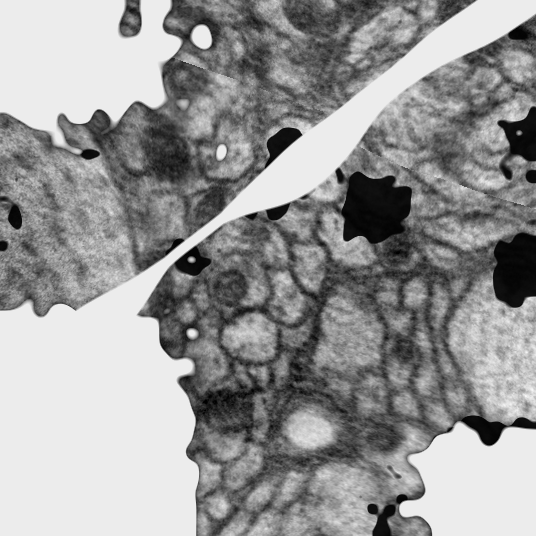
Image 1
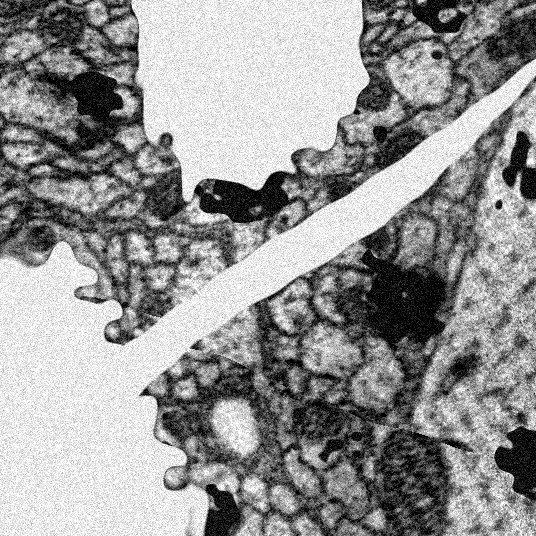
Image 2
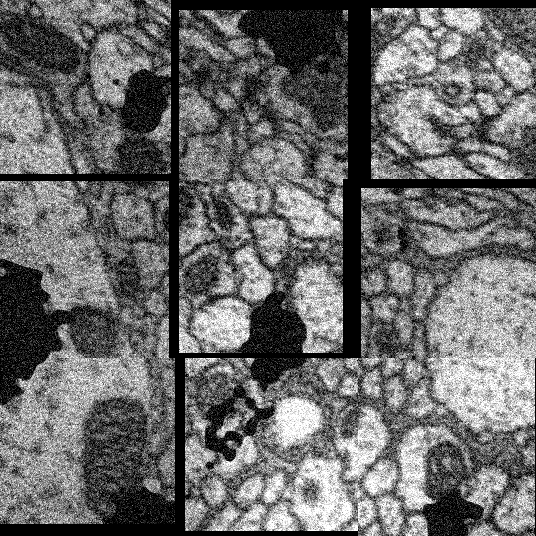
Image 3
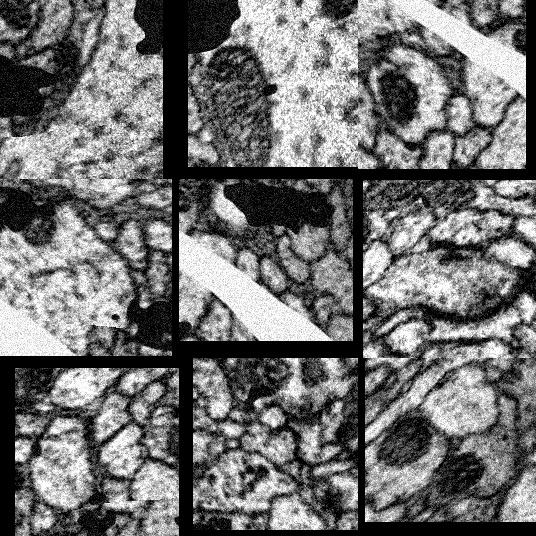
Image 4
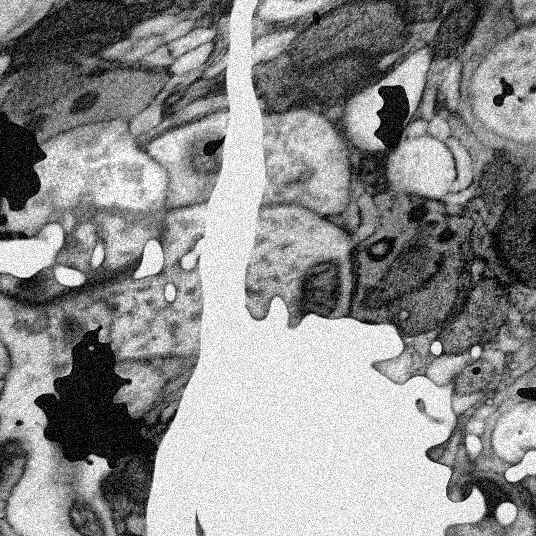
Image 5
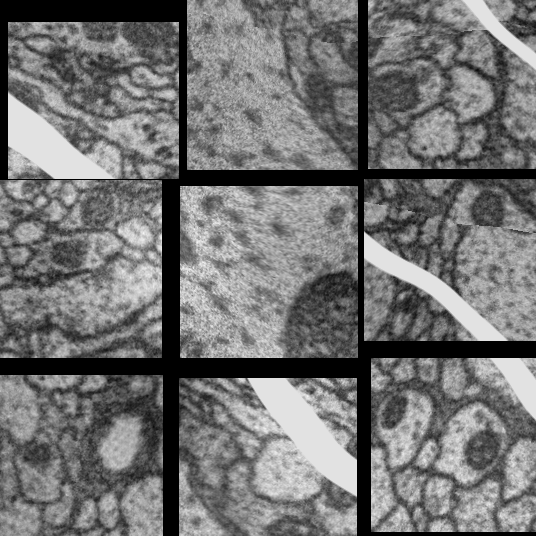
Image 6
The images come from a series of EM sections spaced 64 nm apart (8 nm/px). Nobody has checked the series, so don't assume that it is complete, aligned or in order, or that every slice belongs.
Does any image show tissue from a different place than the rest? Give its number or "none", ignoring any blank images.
5

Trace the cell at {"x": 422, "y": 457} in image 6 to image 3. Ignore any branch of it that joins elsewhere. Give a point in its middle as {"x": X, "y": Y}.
{"x": 381, "y": 477}

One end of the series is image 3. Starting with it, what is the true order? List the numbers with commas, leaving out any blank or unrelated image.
3, 1, 2, 4, 6

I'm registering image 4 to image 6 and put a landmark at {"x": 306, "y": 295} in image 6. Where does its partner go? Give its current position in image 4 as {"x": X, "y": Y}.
{"x": 249, "y": 62}

